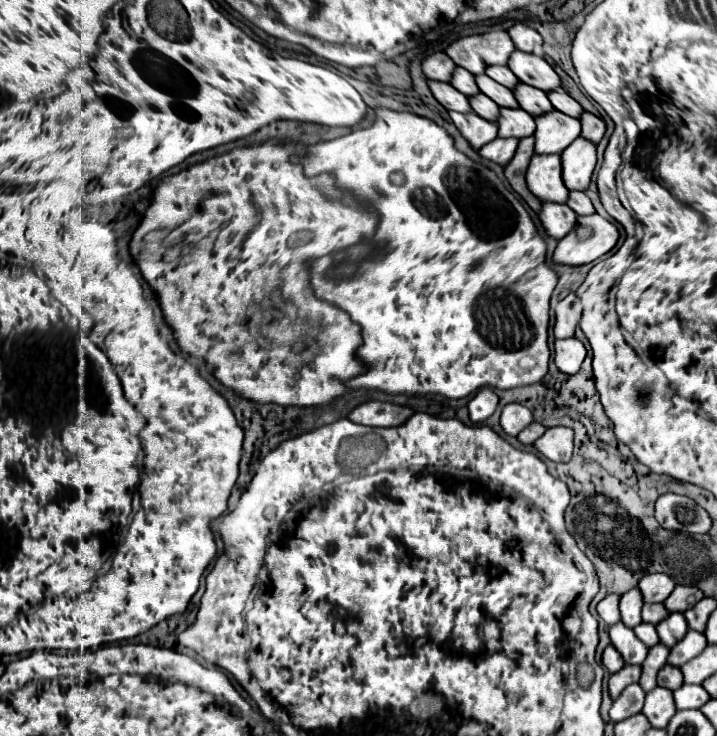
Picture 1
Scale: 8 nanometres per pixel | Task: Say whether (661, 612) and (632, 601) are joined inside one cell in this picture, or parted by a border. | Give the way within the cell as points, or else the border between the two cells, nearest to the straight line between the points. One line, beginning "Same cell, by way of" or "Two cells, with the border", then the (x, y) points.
Two cells, with the border (642, 623), (641, 611), (645, 603)

